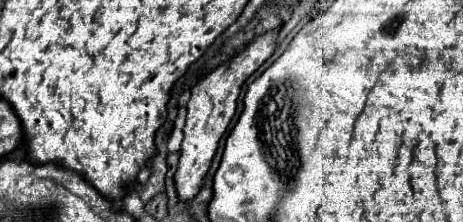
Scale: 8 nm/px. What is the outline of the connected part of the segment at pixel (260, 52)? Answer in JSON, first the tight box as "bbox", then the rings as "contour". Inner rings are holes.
{"bbox":[174,30,280,202],"contour":[[[280,30],[276,32],[268,32],[258,36],[256,40],[252,40],[252,44],[248,44],[240,54],[232,56],[230,60],[226,60],[222,66],[218,66],[216,70],[212,70],[210,74],[206,74],[190,92],[190,100],[188,100],[188,112],[186,112],[186,124],[184,124],[184,140],[182,140],[182,150],[180,150],[180,162],[178,162],[178,170],[174,174],[174,186],[178,192],[178,198],[182,202],[190,202],[198,192],[200,186],[204,184],[204,178],[212,166],[212,158],[218,150],[220,138],[224,136],[234,112],[236,112],[236,100],[240,96],[242,84],[272,56],[274,52],[274,42]]]}

